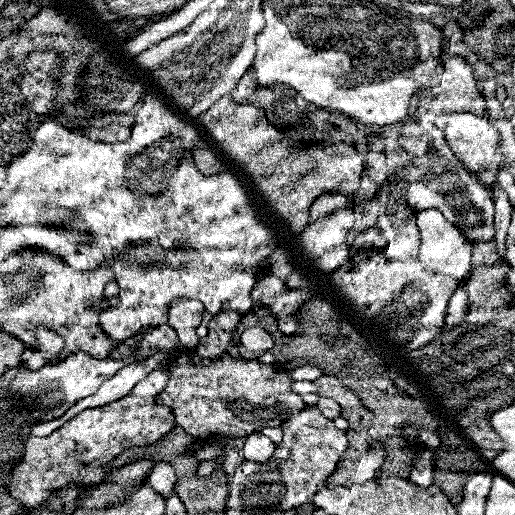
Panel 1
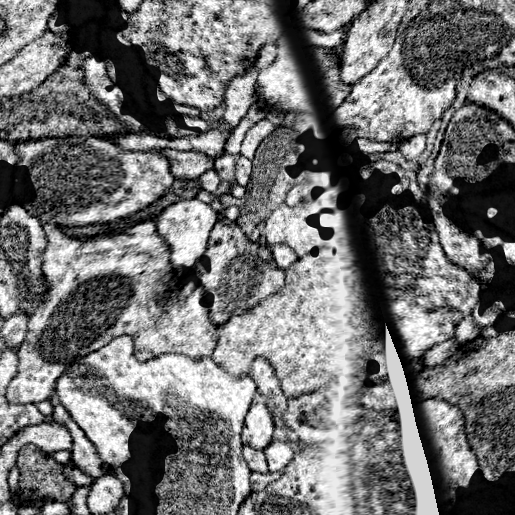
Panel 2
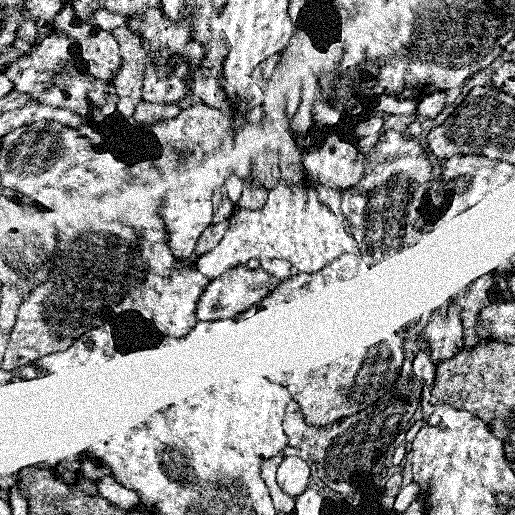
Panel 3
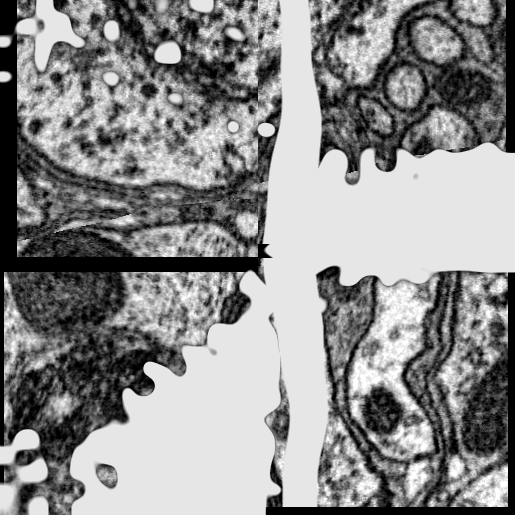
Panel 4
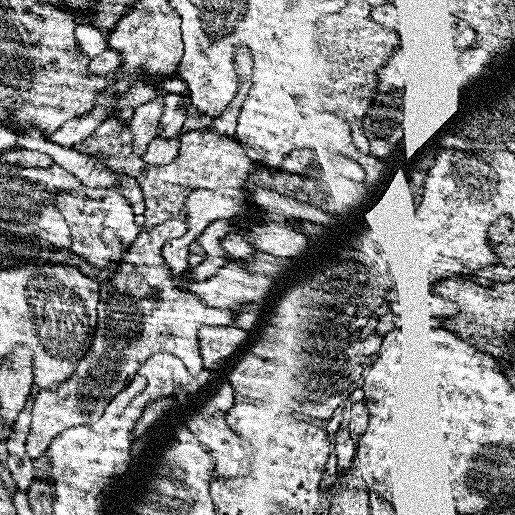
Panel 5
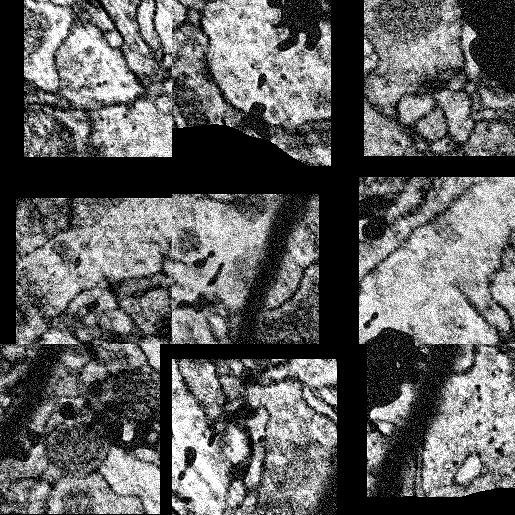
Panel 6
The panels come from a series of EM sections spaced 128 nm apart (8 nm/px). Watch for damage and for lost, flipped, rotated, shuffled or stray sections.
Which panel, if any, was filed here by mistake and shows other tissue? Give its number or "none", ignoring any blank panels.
4

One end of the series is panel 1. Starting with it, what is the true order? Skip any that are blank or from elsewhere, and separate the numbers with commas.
1, 6, 5, 3, 2

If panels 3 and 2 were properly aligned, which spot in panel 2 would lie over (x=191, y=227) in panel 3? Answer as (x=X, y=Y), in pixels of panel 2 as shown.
(x=201, y=235)

